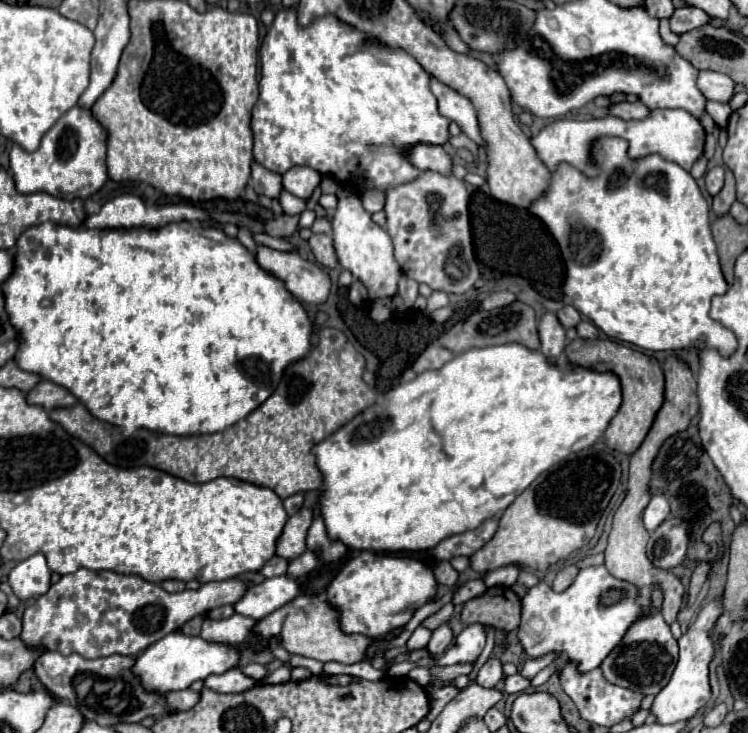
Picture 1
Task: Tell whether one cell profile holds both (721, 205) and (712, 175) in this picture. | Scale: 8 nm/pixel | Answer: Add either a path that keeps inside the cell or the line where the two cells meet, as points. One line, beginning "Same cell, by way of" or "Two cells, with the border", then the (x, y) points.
Two cells, with the border (713, 197), (716, 196), (716, 194), (718, 194), (718, 192), (720, 192), (720, 190), (722, 190), (722, 188), (724, 187), (725, 169)

